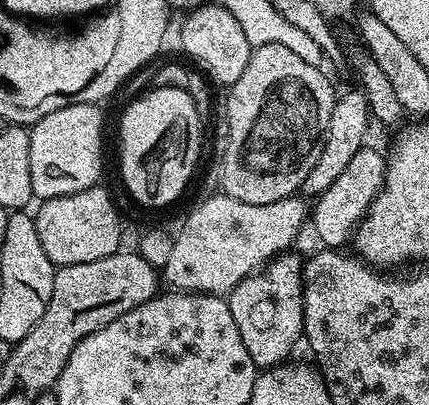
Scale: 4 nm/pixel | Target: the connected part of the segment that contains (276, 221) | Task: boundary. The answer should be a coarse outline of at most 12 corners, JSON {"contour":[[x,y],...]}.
{"contour":[[210,194],[174,236],[164,280],[229,294],[308,224],[295,194]]}

